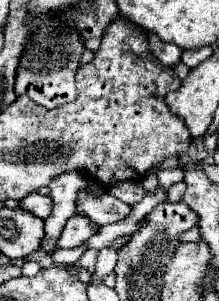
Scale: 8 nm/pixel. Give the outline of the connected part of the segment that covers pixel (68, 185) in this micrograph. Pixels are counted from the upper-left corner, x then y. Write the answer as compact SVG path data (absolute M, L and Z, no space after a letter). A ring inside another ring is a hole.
M70 170L64 174L58 174L50 182L50 196L54 200L52 214L44 220L46 228L46 240L42 242L42 250L48 254L56 248L56 238L60 236L60 230L64 228L64 222L76 212L76 194L80 188L88 186L88 178L80 170Z

